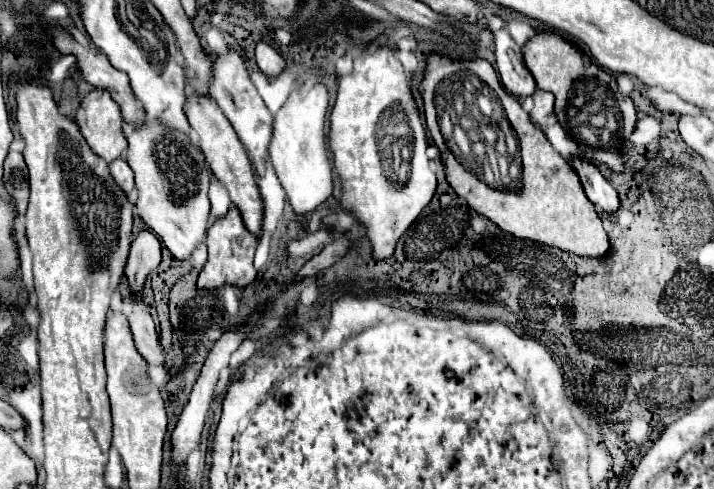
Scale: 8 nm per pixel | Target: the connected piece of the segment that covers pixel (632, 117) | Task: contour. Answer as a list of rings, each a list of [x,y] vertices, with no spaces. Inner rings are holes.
[[[614,79],[608,85],[613,91],[616,102],[618,102],[622,120],[622,135],[628,138],[634,132],[637,122],[637,112],[634,103],[629,97],[624,97],[618,92],[617,83]]]

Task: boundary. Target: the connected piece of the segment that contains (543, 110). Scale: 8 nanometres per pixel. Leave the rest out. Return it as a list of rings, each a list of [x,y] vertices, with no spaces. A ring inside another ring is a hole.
[[[536,90],[532,100],[534,100],[534,108],[532,108],[530,116],[532,116],[534,124],[538,124],[538,126],[542,126],[542,124],[556,124],[554,94],[544,92],[544,90]]]

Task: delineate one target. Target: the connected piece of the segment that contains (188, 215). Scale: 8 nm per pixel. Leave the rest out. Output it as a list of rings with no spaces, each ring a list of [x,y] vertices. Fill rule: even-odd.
[[[146,120],[142,126],[130,126],[124,122],[124,134],[128,140],[126,162],[134,170],[138,190],[136,206],[140,218],[164,242],[172,256],[184,260],[192,254],[208,230],[210,178],[204,156],[200,148],[192,144],[190,136],[170,130],[160,122]]]

